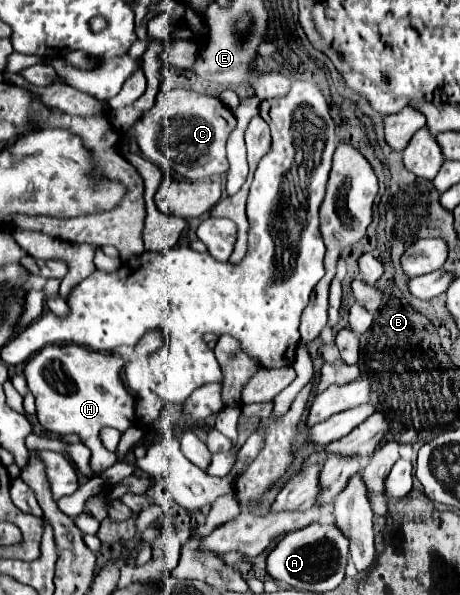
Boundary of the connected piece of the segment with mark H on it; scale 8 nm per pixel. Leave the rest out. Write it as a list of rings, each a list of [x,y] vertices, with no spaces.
[[[47,345],[25,367],[27,387],[35,397],[39,423],[55,437],[79,435],[91,449],[94,477],[117,461],[117,455],[101,445],[99,431],[103,427],[127,431],[135,423],[135,399],[121,379],[127,363],[123,355],[99,353],[81,345]]]

